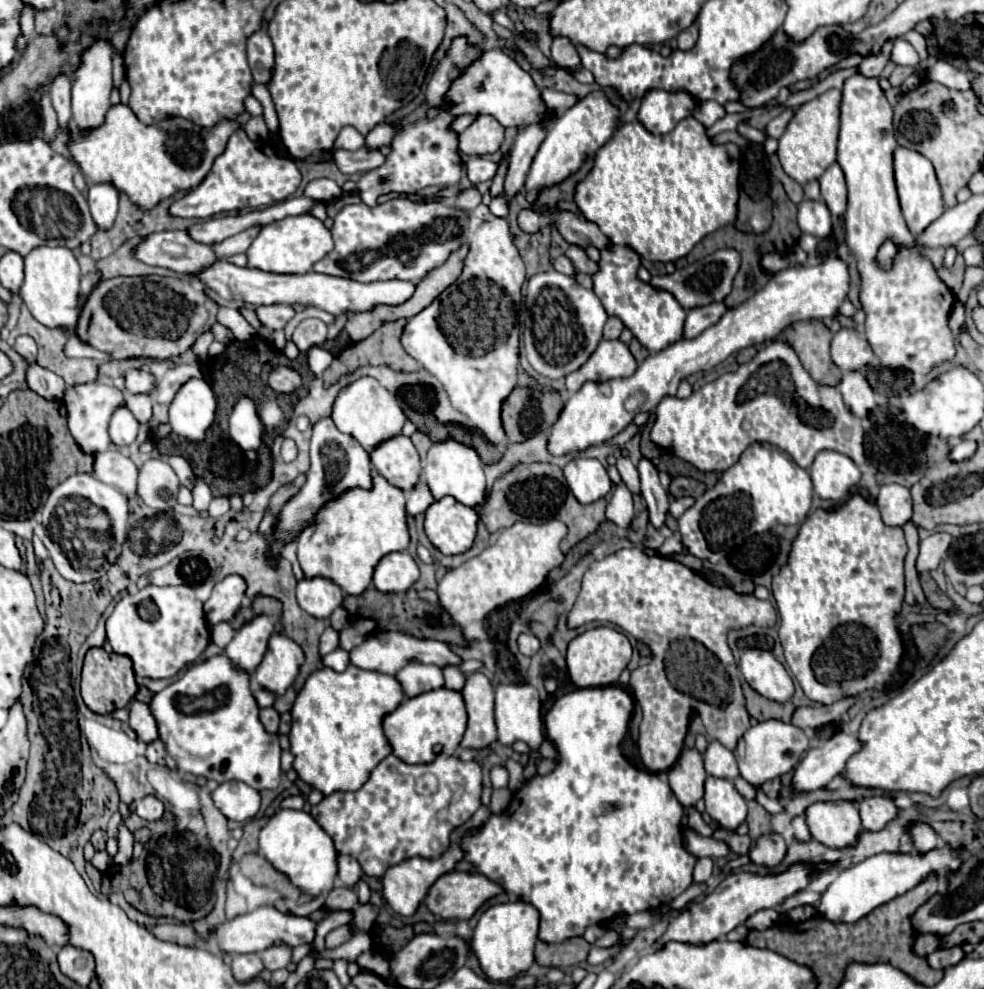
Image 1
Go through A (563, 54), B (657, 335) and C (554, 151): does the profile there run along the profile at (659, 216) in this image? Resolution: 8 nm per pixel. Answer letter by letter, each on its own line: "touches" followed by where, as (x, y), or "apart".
A: apart
B: touches (627, 245)
C: touches (606, 142)

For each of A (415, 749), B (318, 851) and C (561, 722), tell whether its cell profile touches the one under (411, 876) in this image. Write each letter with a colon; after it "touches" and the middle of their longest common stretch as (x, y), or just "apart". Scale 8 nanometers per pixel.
A: apart
B: apart
C: touches (467, 831)

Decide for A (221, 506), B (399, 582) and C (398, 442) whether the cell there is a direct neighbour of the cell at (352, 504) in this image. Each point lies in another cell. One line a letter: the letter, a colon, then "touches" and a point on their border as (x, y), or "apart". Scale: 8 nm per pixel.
A: apart
B: touches (380, 559)
C: touches (389, 481)

